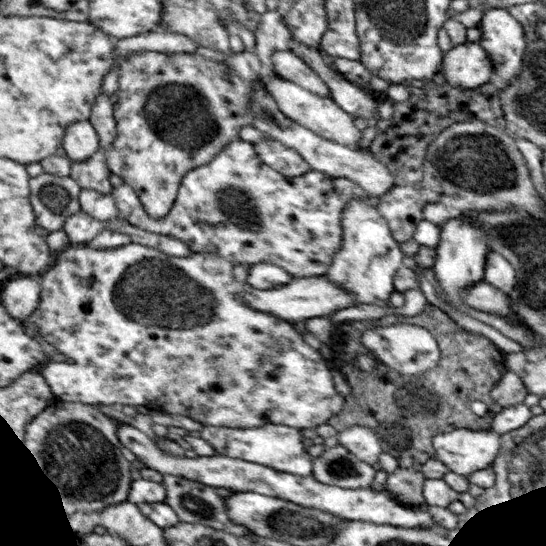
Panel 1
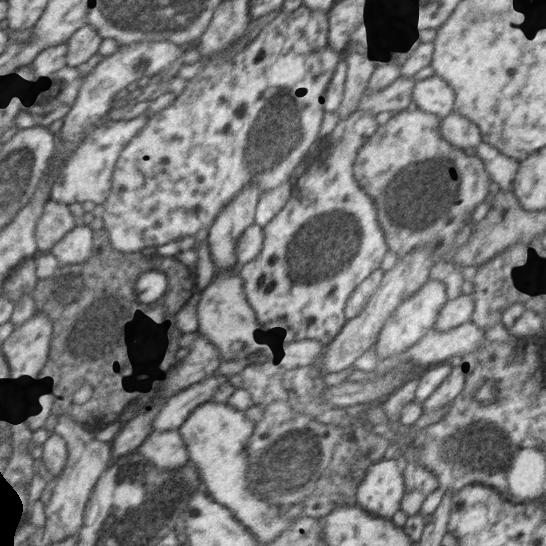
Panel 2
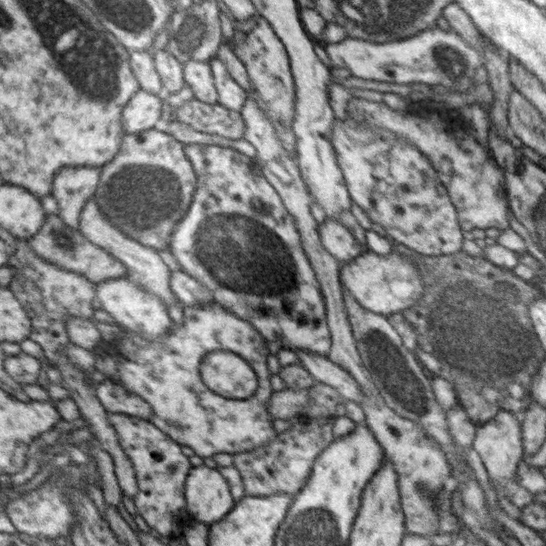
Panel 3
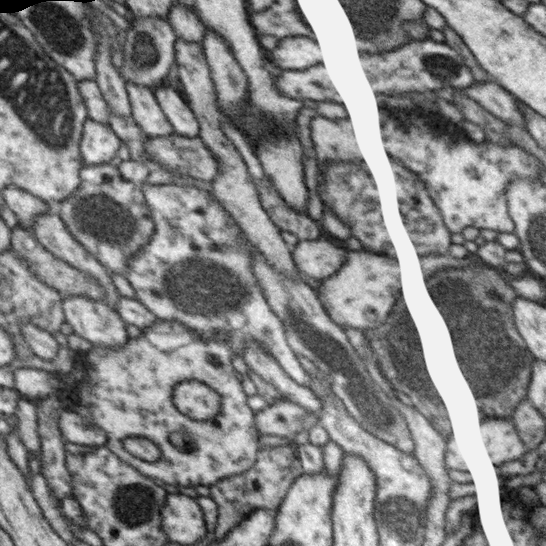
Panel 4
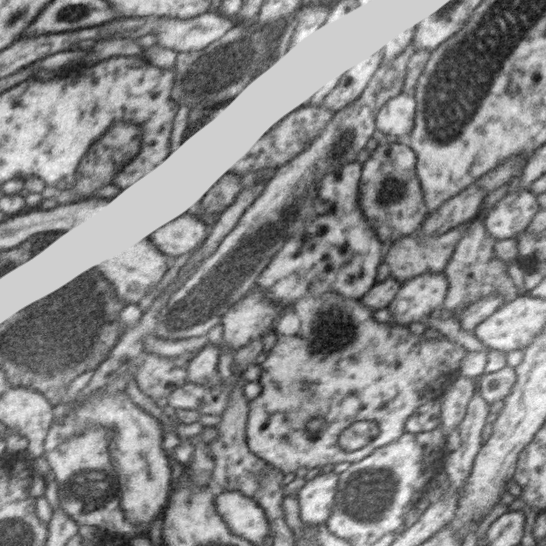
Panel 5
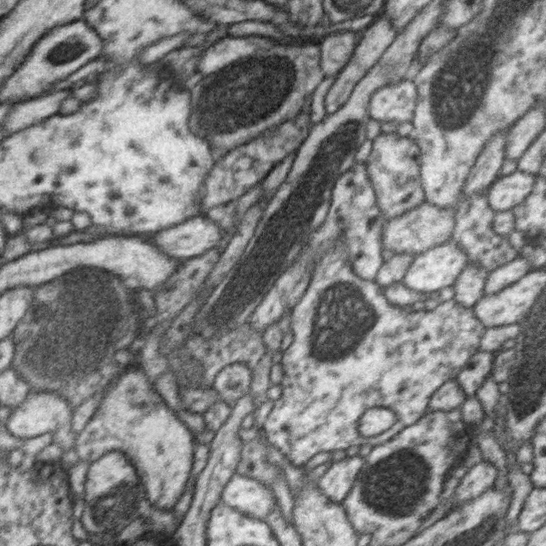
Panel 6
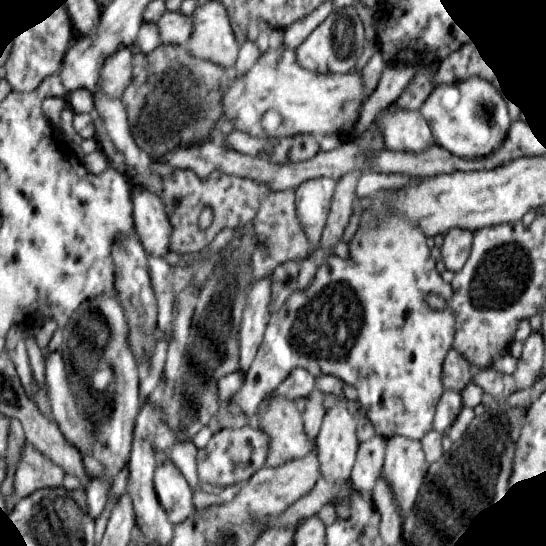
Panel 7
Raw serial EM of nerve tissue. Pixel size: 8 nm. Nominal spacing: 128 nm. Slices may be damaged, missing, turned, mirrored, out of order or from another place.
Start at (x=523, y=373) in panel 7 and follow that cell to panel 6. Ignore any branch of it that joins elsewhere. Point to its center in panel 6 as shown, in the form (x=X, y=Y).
(x=479, y=477)

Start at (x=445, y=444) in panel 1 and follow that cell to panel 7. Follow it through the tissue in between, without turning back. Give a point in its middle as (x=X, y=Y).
(x=114, y=72)

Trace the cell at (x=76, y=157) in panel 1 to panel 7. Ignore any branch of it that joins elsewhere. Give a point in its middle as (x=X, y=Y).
(x=176, y=495)

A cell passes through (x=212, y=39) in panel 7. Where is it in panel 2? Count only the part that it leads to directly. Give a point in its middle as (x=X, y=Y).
(x=87, y=460)

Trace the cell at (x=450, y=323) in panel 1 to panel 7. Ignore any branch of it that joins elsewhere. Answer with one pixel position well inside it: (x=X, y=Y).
(x=173, y=100)

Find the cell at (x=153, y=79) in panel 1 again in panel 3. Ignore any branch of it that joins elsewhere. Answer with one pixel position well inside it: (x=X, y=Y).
(x=146, y=182)

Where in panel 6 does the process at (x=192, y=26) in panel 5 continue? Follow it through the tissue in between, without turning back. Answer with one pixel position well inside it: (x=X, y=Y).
(x=230, y=49)

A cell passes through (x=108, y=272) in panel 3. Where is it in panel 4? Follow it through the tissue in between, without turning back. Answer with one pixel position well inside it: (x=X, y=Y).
(x=68, y=281)

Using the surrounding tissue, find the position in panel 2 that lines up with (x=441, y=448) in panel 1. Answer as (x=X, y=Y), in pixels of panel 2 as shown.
(x=42, y=334)

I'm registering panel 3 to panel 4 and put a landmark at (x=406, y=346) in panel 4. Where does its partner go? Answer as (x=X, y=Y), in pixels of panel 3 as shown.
(x=441, y=326)

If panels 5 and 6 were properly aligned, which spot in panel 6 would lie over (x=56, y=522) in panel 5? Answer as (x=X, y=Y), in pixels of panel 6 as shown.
(x=84, y=545)

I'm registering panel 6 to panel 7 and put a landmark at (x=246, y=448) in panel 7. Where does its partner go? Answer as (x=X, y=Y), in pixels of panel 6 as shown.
(x=395, y=183)

